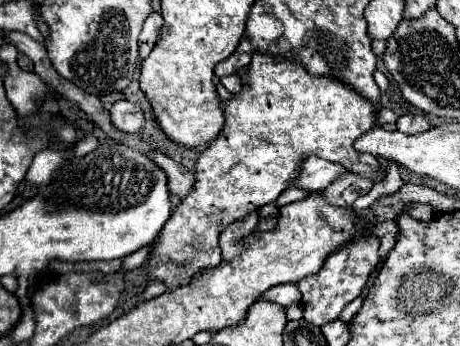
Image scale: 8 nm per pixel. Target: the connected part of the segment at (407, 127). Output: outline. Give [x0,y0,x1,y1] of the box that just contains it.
[396,114,432,134]

